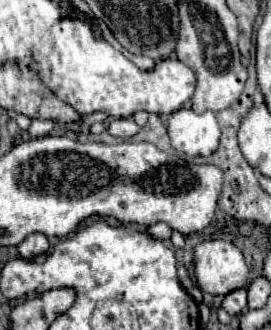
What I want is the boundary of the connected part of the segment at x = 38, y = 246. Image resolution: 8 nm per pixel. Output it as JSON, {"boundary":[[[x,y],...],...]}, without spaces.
{"boundary":[[[41,232],[29,234],[29,236],[19,244],[19,254],[21,254],[25,260],[33,260],[33,258],[37,258],[37,256],[43,256],[47,250],[49,250],[49,240],[47,240],[47,236],[41,234]]]}

